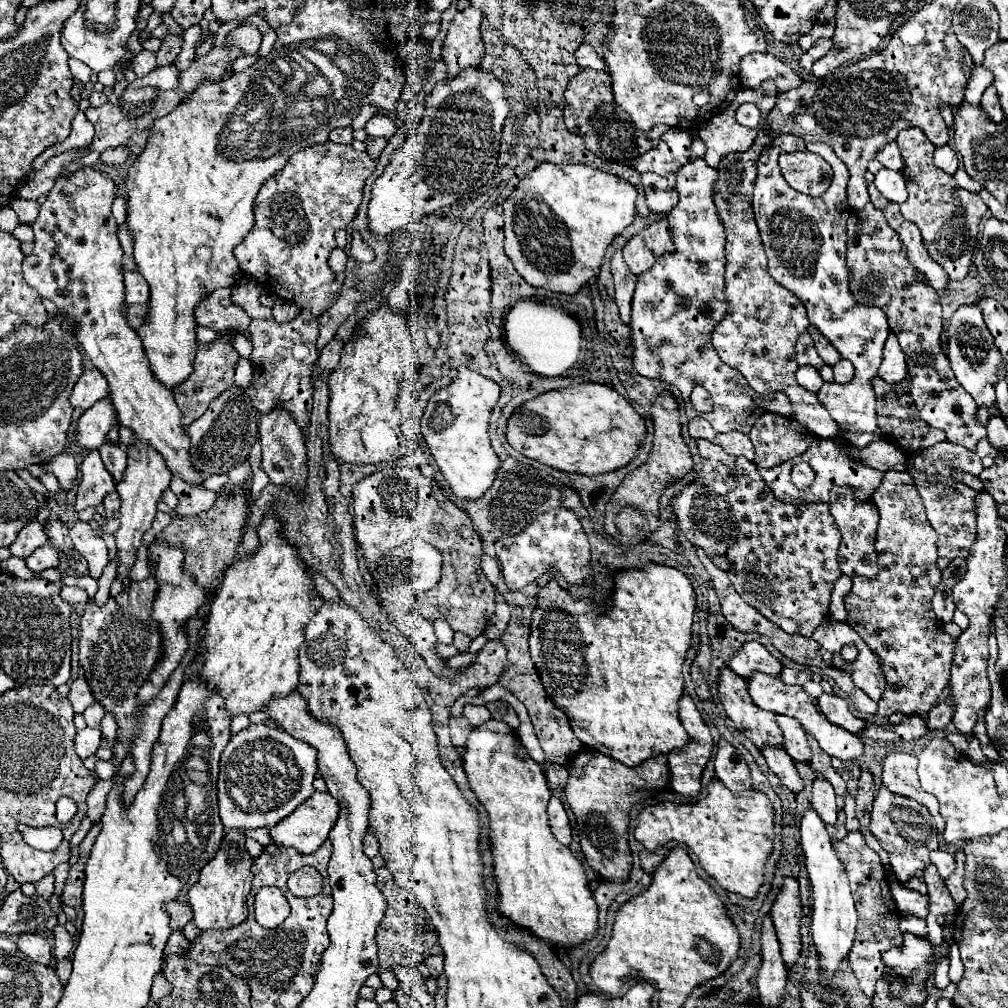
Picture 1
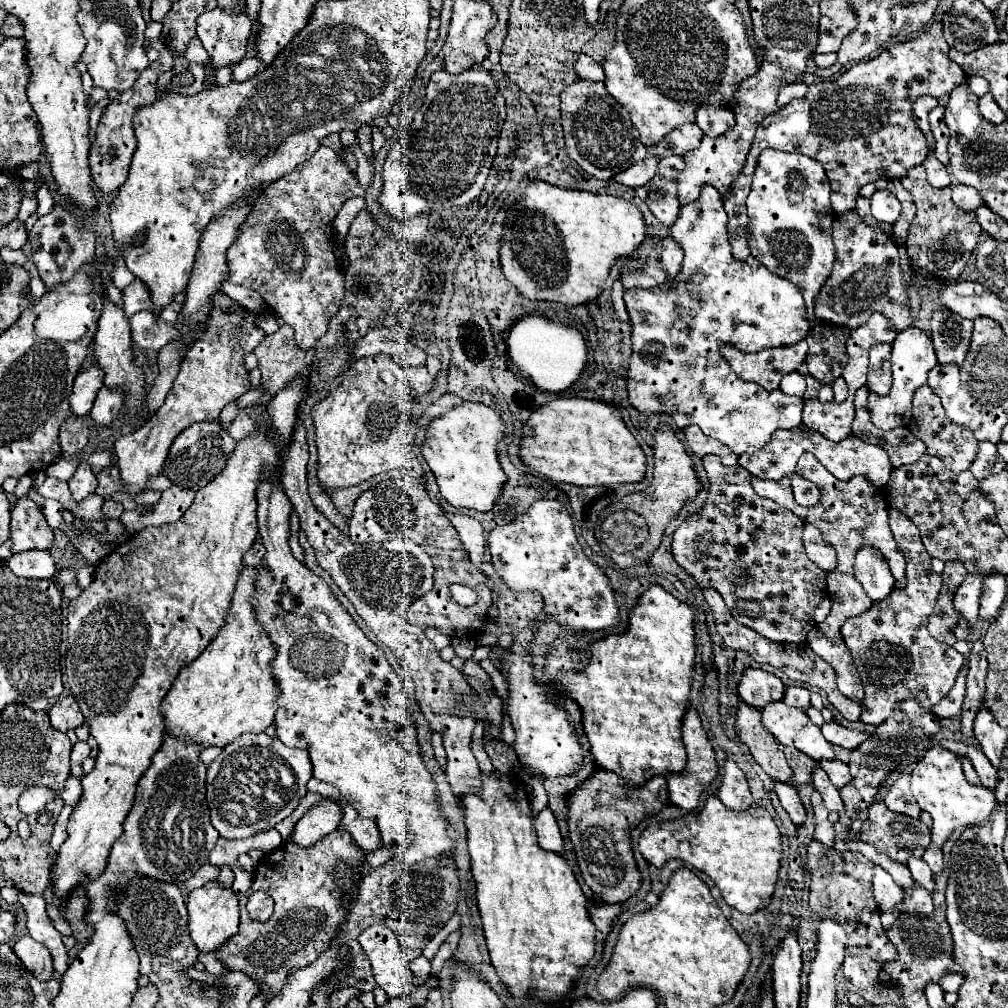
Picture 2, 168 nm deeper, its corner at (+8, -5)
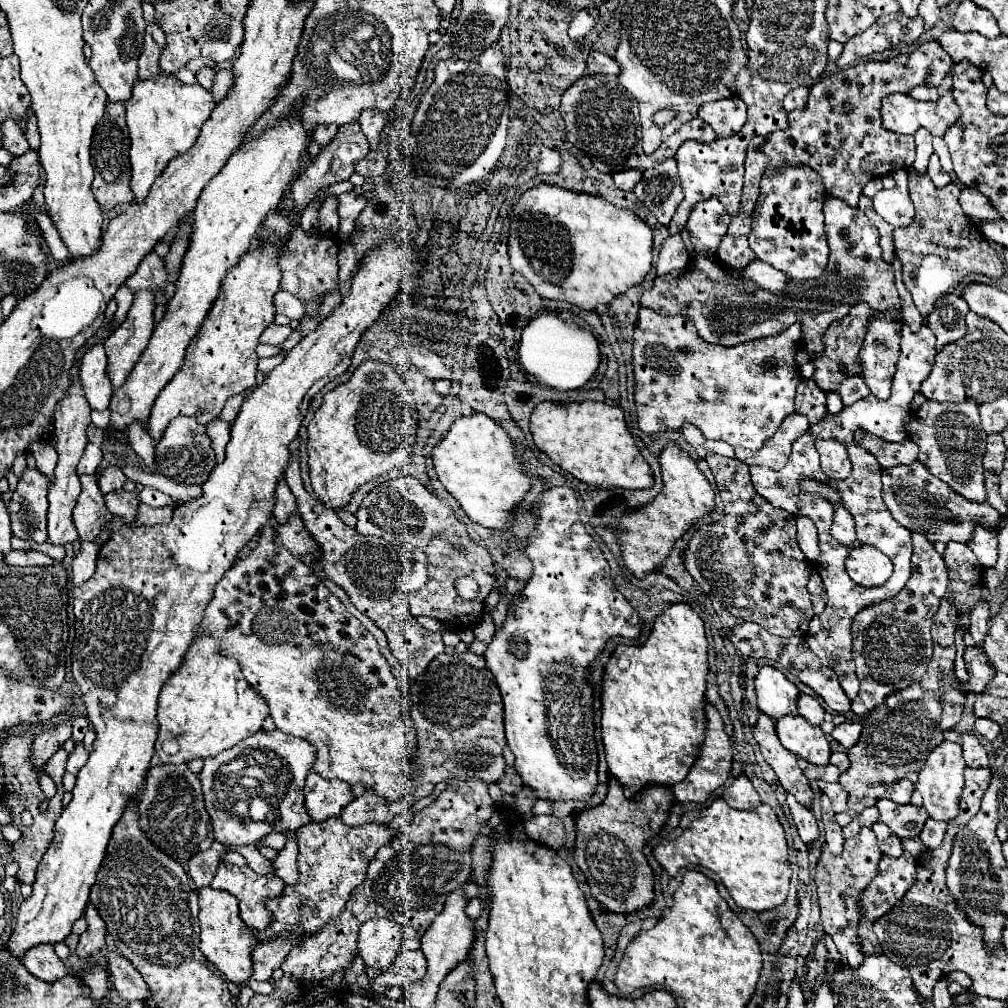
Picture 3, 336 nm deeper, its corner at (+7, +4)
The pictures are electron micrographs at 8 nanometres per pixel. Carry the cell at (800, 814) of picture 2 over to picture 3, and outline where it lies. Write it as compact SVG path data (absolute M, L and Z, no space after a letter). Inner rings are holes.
M787 793L787 805L791 809L793 823L801 835L803 843L811 845L819 837L819 829L817 829L817 821L815 821L813 811L809 807L805 807L803 803L799 803L791 793Z

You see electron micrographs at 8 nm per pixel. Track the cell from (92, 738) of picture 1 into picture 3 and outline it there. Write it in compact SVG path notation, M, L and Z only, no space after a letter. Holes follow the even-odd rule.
M75 743L75 749L73 749L73 753L69 755L69 761L67 761L67 771L69 773L79 773L79 769L87 763L87 759L89 759L89 753L85 751L85 747L83 747L83 743Z

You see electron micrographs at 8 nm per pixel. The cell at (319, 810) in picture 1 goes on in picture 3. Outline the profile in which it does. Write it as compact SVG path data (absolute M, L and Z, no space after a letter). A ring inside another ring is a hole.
M309 773L305 787L305 809L311 821L323 823L329 817L339 817L343 807L353 801L351 785L345 781L329 781L317 777L317 773Z

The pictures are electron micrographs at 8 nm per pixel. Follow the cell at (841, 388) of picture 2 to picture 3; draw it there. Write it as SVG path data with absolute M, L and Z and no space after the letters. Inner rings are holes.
M861 375L845 377L837 391L839 391L841 399L843 399L843 405L853 405L857 399L863 399L863 395L869 395L869 387L865 385Z

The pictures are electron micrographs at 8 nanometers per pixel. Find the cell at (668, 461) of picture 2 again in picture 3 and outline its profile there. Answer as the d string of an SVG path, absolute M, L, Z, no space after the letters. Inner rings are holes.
M667 443L659 455L659 461L663 473L661 493L647 505L627 511L619 521L621 529L617 529L623 561L627 569L639 579L649 571L655 571L659 563L669 555L675 539L679 539L689 529L689 525L693 525L699 517L715 507L713 487L687 451L683 451L677 443Z

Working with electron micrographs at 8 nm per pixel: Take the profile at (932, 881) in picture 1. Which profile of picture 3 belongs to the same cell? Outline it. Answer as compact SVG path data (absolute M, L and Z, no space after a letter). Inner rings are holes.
M905 839L905 841L903 841L903 849L917 859L917 857L925 851L925 845L921 843L921 839Z

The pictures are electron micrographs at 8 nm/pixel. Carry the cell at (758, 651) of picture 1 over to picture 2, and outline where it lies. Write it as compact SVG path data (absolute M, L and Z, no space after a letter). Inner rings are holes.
M758 668L744 670L740 686L738 686L740 698L746 704L760 708L760 710L770 702L782 700L784 692L786 692L786 686L778 676L764 672L764 670L758 670Z

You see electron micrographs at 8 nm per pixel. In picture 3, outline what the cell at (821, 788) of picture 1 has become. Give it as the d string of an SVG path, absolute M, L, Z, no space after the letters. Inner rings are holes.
M823 813L825 819L825 841L833 855L839 855L843 851L843 837L841 837L841 825L833 819L833 813Z

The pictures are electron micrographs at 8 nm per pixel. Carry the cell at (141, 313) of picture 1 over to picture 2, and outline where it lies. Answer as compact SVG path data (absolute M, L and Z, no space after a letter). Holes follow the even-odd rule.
M140 312L130 318L132 340L144 350L162 350L170 340L176 338L176 328L156 318L152 312Z

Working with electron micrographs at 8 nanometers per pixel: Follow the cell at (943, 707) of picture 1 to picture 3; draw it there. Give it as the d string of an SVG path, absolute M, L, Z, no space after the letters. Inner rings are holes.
M967 647L963 657L969 679L959 681L959 687L963 693L981 693L989 683L989 679L993 679L993 665L989 663L985 651L979 647Z

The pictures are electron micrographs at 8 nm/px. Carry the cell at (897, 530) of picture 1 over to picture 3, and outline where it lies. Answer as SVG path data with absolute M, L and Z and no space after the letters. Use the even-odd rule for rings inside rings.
M913 533L911 539L913 539L913 557L911 557L913 571L911 571L911 579L907 581L907 585L893 599L885 599L885 601L879 601L879 603L873 603L873 605L861 609L855 615L853 625L851 625L853 659L857 665L857 677L861 683L859 695L855 697L851 711L859 717L875 711L881 703L885 703L885 699L891 693L903 691L911 683L919 683L931 663L931 657L933 657L933 641L931 641L929 627L931 627L931 619L939 607L939 601L947 589L947 567L943 563L943 557L935 551L935 547L923 535Z

